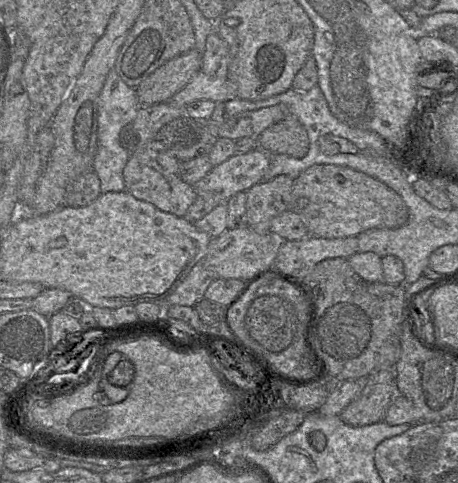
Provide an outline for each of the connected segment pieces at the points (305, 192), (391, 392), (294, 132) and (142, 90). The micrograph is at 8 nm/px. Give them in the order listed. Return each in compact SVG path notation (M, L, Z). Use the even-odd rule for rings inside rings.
M334 164L312 165L311 167L307 168L302 173L300 173L298 177L293 181L293 186L291 191L291 209L288 210L296 211L299 214L299 216L301 217L303 223L305 224L308 230L309 236L316 236L321 238L343 238L349 236L357 236L358 234L371 228L396 229L406 224L406 222L409 219L409 210L403 199L396 192L394 192L392 189L386 186L384 183L360 171L354 170L349 167L339 166Z
M394 369L371 374L360 395L341 412L340 419L353 427L381 422L396 394Z
M289 114L261 132L258 146L268 153L302 158L309 150L309 138L304 126Z
M193 48L158 67L135 88L139 106L169 101L201 70L201 60L202 54Z

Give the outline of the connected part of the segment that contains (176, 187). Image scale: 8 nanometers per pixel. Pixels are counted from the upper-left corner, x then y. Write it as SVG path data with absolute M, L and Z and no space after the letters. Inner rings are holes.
M155 138L145 147L131 154L123 170L125 190L136 199L153 204L163 212L184 217L197 197L195 188L180 177L181 162L168 150L165 144Z

